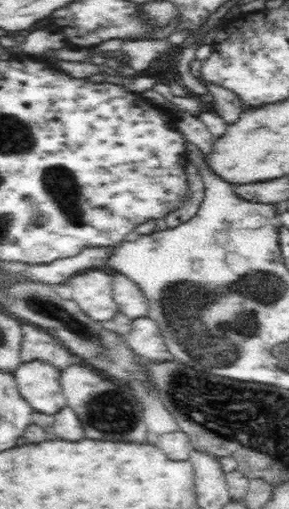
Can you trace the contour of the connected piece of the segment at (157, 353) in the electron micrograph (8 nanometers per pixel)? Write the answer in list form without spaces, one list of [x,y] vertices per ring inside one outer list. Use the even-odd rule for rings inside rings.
[[[149,317],[133,320],[131,331],[124,337],[129,347],[145,362],[171,362],[174,360],[173,355],[167,350],[158,324]]]

